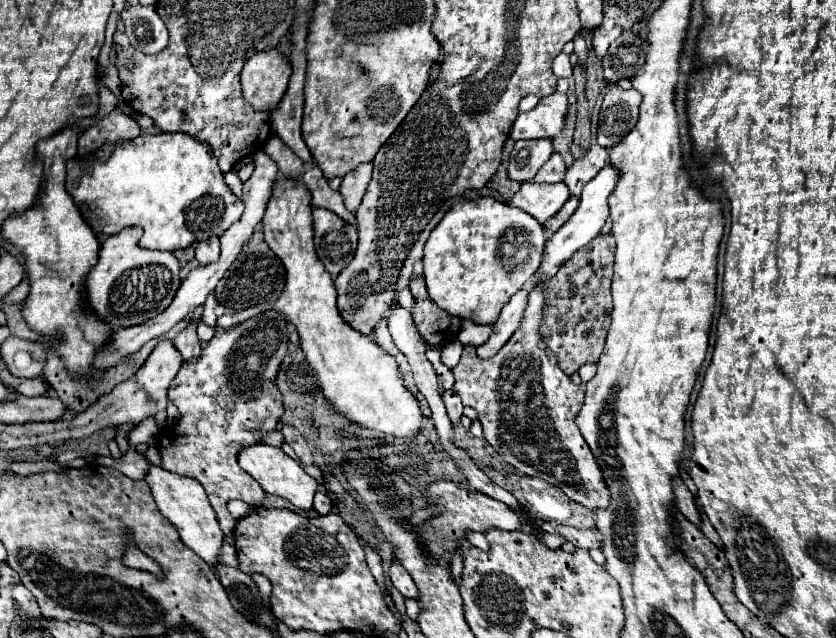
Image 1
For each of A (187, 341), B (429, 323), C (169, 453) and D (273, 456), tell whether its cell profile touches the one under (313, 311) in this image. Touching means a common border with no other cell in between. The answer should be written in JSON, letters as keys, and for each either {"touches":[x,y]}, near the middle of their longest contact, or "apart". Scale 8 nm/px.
{"A":"apart","B":"apart","C":{"touches":[281,312]},"D":"apart"}

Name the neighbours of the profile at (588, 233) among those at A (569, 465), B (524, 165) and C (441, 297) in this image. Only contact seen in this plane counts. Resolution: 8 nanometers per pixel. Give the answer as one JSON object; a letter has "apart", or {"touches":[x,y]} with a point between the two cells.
{"A":{"touches":[536,285]},"B":"apart","C":{"touches":[541,260]}}

